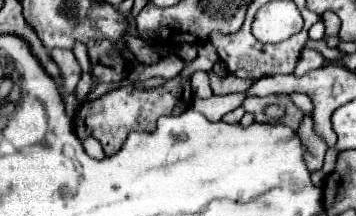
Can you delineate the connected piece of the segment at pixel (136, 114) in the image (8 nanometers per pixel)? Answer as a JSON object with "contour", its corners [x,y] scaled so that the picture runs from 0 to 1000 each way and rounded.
{"contour":[[[506,347],[489,366],[472,366],[466,384],[455,384],[444,403],[421,403],[421,412],[354,394],[354,403],[331,403],[320,421],[303,421],[264,468],[230,477],[208,532],[208,606],[225,644],[236,644],[242,625],[270,634],[287,662],[292,708],[315,718],[343,681],[365,597],[427,606],[438,579],[438,551],[449,532],[506,532],[534,486],[539,486],[534,366],[511,366]]]}

